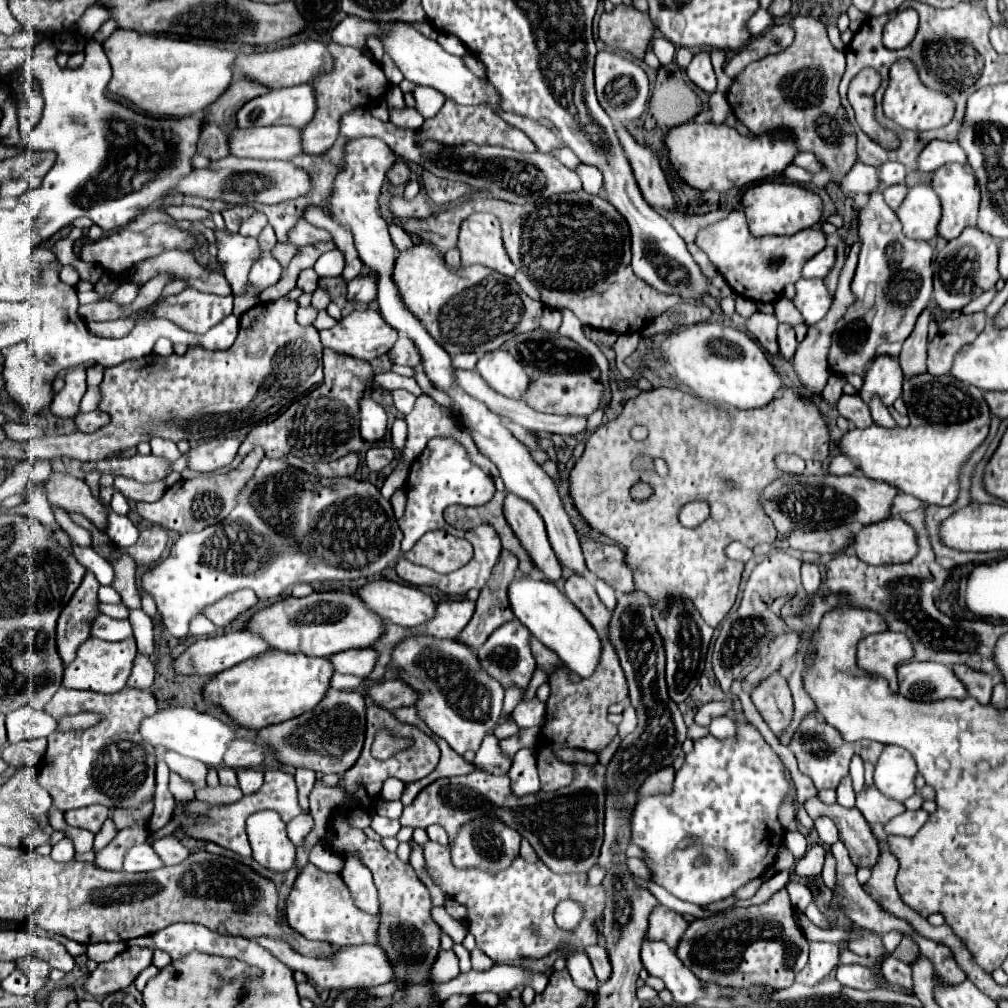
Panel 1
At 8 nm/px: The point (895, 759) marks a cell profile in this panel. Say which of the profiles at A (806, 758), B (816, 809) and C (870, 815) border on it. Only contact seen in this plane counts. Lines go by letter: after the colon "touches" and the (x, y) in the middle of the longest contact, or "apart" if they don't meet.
A: touches (880, 754)
B: apart
C: touches (885, 795)

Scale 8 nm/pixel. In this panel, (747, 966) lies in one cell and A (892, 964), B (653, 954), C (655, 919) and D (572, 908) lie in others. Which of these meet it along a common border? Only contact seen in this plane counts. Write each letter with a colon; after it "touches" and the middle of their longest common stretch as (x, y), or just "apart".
A: apart
B: touches (686, 966)
C: touches (680, 936)
D: apart

